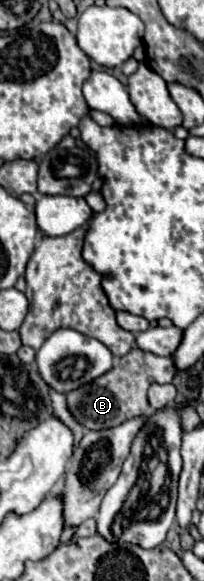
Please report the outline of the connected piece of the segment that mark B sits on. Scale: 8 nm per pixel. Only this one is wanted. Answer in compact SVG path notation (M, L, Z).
M132 348L128 354L114 358L114 368L110 372L102 374L94 382L86 382L84 386L68 392L66 404L72 416L78 418L82 426L90 430L104 430L104 428L118 426L132 416L152 414L152 408L148 406L148 398L146 398L148 386L152 382L168 384L172 382L172 378L174 378L174 366L172 366L170 356L160 358L160 356Z

